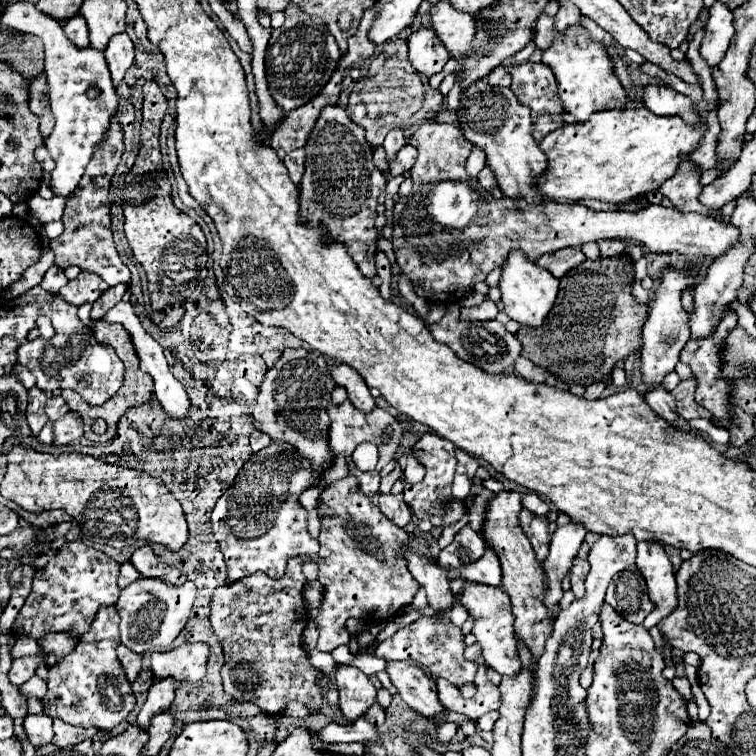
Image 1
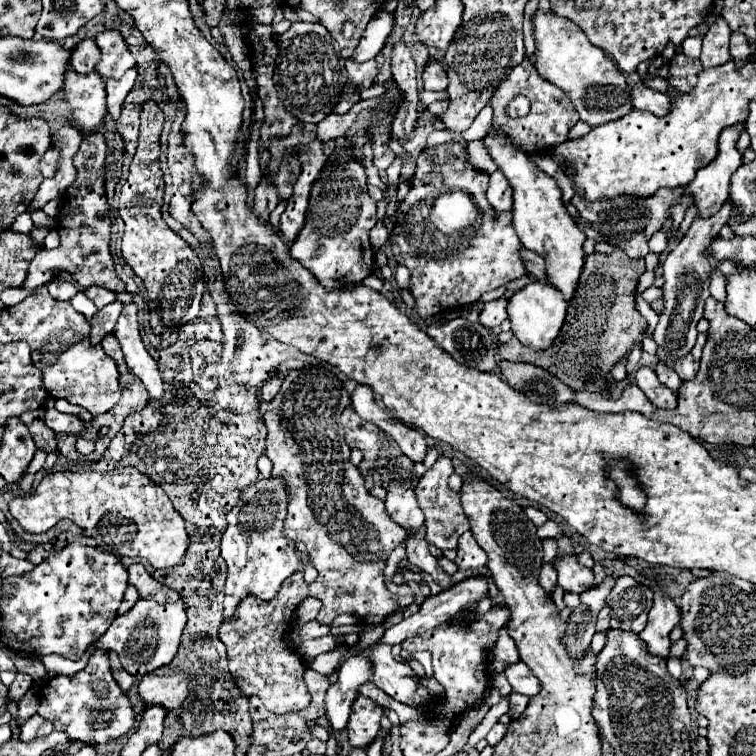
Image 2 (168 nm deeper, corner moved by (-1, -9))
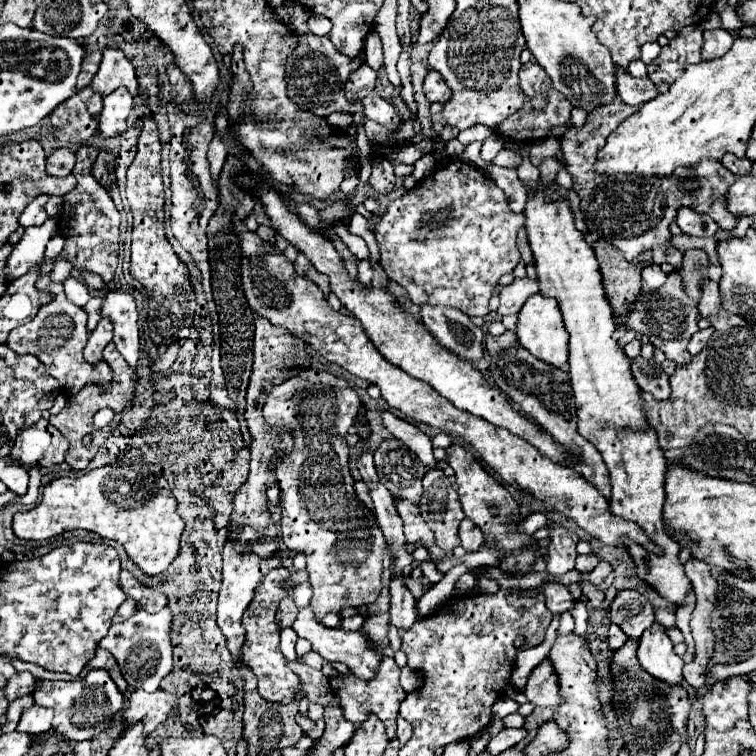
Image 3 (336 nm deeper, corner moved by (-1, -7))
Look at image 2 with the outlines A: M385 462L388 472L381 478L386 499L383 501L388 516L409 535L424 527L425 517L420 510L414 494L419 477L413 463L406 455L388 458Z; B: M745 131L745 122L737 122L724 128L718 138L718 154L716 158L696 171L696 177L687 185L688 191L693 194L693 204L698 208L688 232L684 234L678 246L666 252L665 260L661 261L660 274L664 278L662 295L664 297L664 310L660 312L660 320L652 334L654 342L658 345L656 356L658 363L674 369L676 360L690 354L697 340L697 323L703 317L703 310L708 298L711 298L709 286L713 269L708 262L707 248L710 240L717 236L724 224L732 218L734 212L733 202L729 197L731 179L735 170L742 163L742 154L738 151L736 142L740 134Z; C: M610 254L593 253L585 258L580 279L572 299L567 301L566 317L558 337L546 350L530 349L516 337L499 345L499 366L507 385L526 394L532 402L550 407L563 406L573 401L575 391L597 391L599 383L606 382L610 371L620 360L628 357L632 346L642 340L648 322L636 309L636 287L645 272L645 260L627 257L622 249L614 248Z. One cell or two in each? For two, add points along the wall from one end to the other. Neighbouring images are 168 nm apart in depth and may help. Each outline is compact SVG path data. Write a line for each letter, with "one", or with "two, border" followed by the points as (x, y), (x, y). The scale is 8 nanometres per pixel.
A: one
B: two, border (729, 197), (715, 213), (708, 216), (698, 215)
C: two, border (500, 360), (523, 361), (537, 365), (555, 375), (574, 391)

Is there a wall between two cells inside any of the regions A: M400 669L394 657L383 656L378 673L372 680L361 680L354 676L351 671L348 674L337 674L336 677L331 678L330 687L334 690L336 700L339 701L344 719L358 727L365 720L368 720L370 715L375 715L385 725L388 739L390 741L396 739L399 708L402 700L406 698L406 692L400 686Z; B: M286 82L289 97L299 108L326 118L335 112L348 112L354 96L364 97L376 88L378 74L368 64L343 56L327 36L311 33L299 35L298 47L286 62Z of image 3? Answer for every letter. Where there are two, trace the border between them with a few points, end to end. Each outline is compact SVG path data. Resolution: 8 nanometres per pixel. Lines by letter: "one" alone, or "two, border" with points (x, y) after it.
A: one
B: two, border (363, 63), (344, 82), (344, 92), (350, 100)

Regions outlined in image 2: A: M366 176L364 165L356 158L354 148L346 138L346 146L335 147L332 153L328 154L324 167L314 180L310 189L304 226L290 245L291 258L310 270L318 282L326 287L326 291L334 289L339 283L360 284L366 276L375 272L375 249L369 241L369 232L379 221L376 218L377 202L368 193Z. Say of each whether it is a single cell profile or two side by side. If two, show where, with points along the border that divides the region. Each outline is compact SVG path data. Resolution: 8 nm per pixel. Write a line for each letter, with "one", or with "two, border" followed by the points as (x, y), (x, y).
A: one

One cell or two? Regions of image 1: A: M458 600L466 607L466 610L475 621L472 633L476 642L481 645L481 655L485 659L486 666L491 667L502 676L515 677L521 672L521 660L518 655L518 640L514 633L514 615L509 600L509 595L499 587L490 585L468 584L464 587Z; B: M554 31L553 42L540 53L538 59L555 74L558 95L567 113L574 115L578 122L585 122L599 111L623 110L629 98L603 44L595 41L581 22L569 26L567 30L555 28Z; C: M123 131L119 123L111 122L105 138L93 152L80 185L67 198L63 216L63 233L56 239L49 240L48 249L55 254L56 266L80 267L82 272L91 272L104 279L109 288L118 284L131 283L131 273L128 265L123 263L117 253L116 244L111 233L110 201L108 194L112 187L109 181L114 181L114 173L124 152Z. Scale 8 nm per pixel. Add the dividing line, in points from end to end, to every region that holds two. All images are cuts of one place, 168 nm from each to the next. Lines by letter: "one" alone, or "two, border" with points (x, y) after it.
A: one
B: one
C: one

